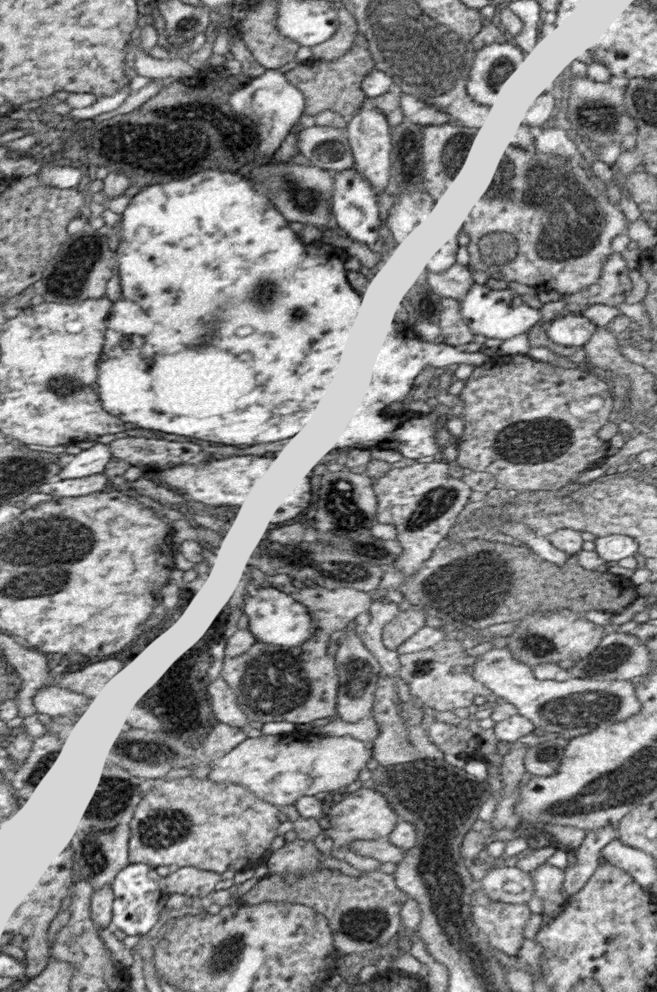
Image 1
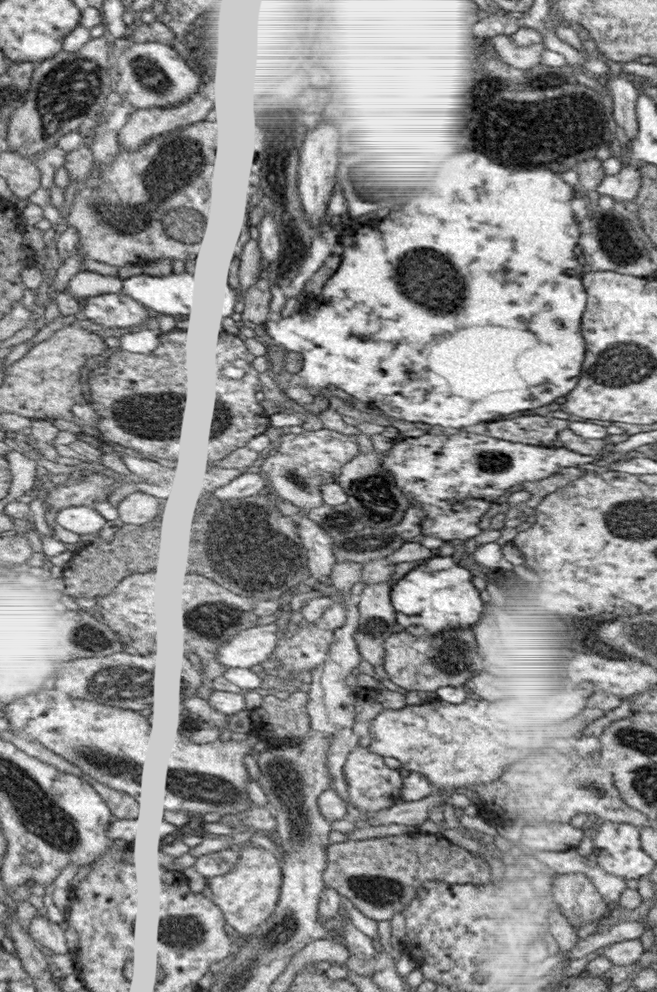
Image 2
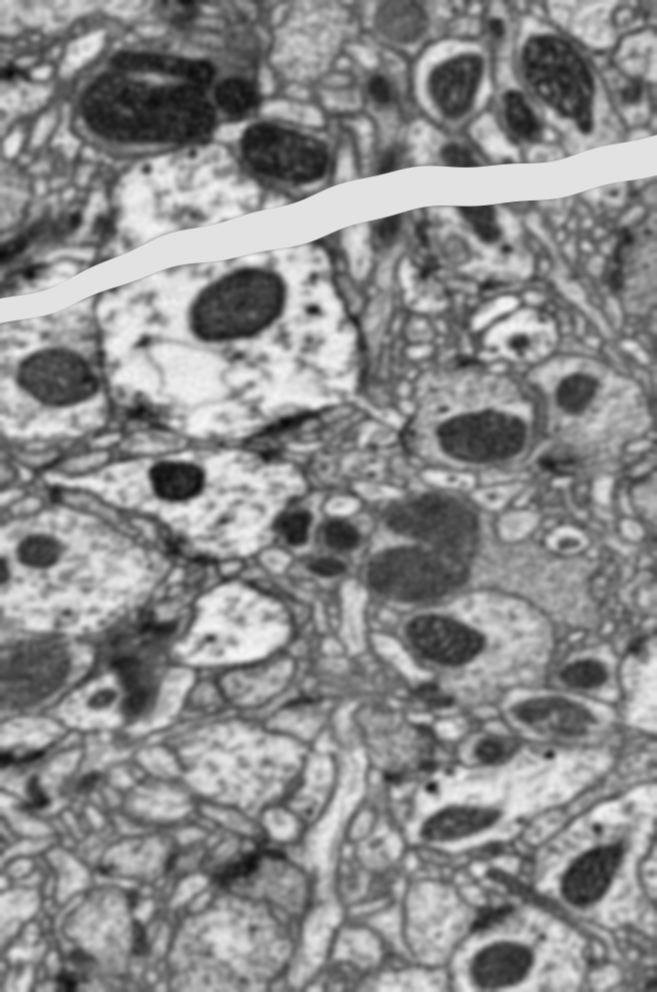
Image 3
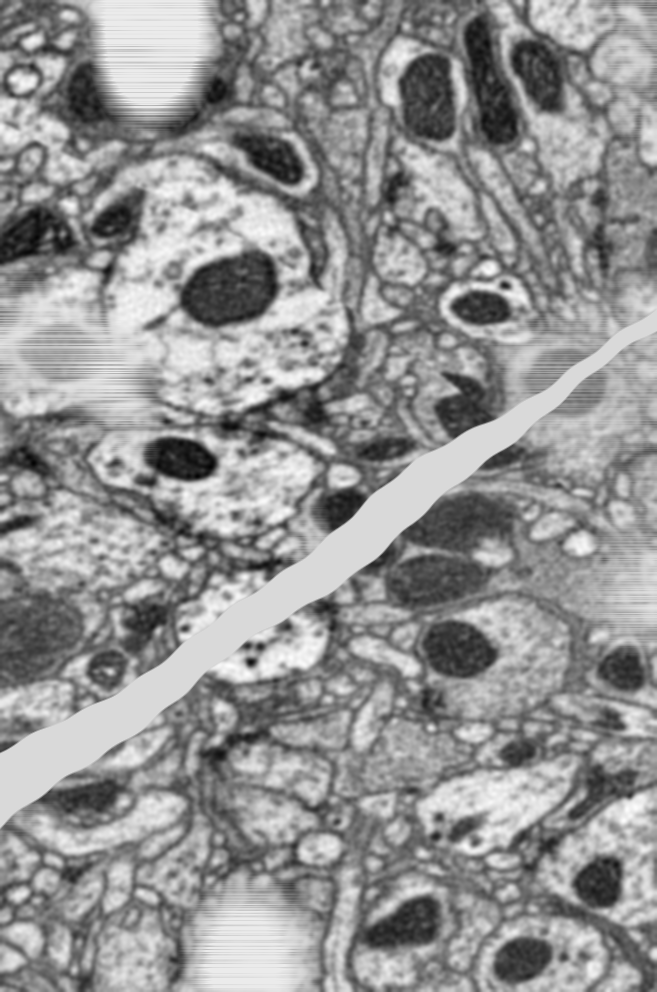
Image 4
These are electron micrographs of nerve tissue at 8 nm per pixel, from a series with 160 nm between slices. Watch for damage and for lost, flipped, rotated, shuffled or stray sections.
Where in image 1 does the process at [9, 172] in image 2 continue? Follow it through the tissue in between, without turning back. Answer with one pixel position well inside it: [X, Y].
[645, 191]

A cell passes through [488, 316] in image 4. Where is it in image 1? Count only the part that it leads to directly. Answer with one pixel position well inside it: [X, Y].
[571, 330]

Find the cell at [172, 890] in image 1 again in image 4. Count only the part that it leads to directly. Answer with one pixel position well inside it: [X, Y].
[178, 875]

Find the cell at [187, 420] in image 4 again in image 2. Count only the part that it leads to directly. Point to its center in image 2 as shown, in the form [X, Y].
[541, 430]

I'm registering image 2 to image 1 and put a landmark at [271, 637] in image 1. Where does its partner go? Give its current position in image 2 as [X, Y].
[453, 601]

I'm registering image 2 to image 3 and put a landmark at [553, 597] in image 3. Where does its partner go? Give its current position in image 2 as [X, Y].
[96, 572]

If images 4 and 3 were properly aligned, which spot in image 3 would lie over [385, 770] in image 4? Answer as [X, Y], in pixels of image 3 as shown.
[361, 761]

